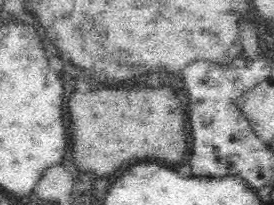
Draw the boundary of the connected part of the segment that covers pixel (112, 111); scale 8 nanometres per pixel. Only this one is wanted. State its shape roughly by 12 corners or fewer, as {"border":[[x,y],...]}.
{"border":[[169,86],[73,92],[73,160],[105,178],[177,164],[185,112]]}

